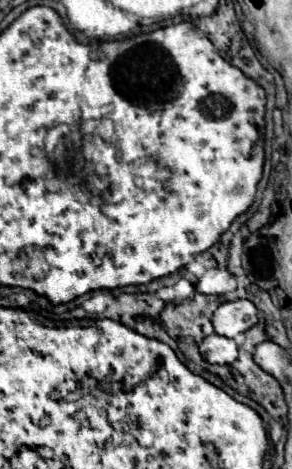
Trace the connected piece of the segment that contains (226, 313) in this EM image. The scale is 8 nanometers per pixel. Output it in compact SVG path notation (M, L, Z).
M250 300L222 302L212 316L216 334L226 338L234 338L240 332L246 332L256 322L258 322L258 310Z

